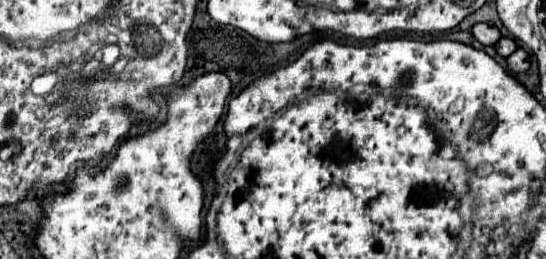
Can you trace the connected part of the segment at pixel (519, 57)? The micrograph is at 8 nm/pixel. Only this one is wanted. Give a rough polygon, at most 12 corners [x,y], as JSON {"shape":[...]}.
{"shape":[[517,48],[507,58],[511,72],[525,72],[529,56],[523,48]]}

